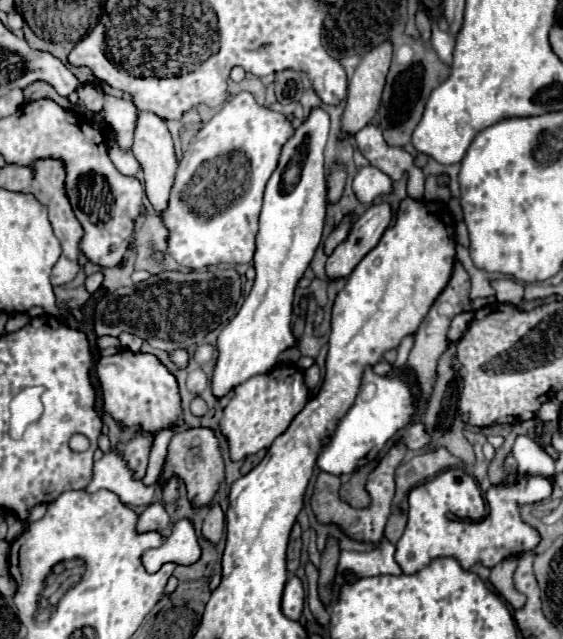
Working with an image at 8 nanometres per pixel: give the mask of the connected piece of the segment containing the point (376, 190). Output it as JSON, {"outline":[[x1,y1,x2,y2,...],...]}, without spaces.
{"outline":[[368,164,368,166,360,168,360,172,354,178,352,188,354,188,360,202,370,204,378,196,388,194,392,190,392,180,382,170]]}

